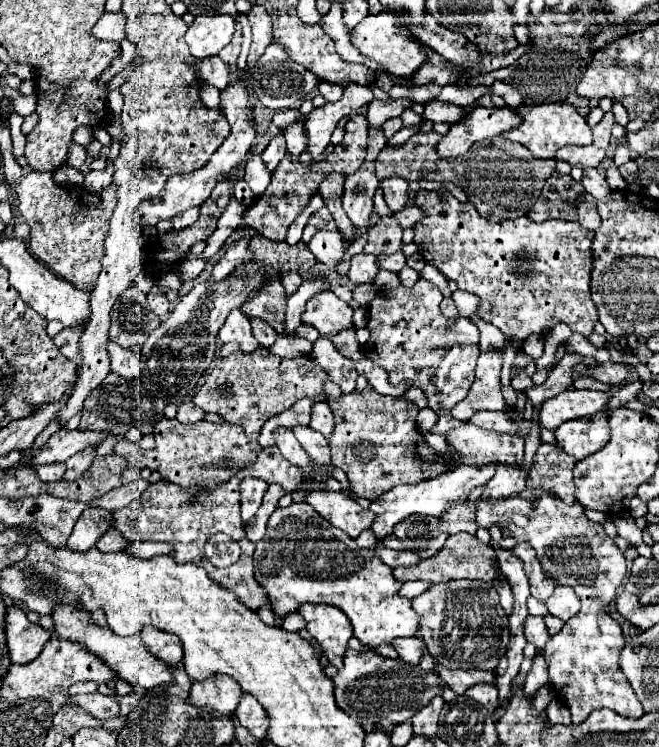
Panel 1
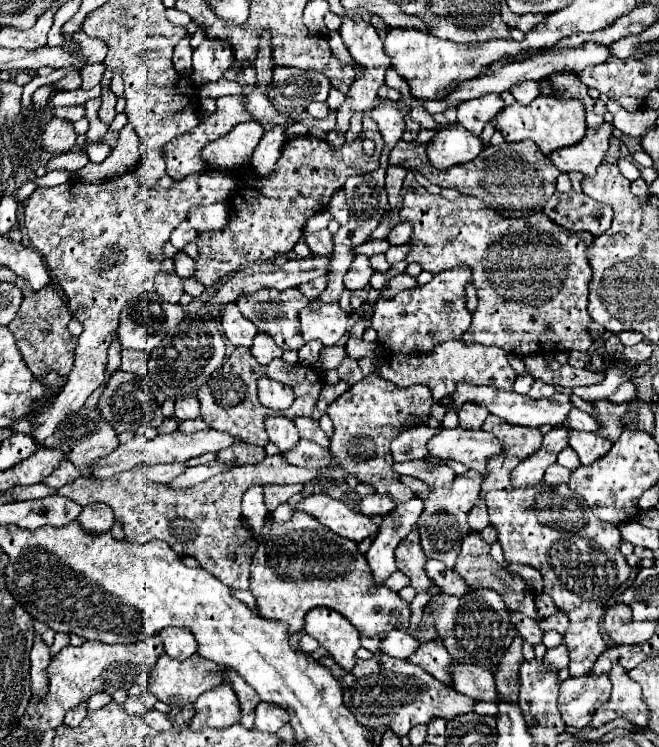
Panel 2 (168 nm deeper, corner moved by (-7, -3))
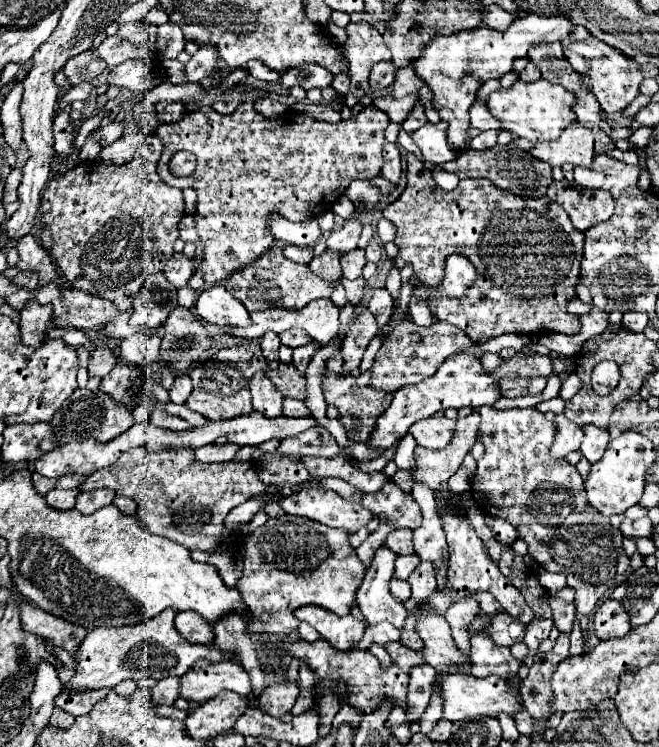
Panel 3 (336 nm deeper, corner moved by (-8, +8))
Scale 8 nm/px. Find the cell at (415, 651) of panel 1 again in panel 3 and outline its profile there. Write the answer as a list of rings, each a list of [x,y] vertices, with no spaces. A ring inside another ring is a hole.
[[[380,623],[380,625],[370,625],[366,627],[362,639],[358,641],[356,649],[368,649],[372,643],[378,645],[386,645],[390,641],[400,641],[400,631],[388,623]]]

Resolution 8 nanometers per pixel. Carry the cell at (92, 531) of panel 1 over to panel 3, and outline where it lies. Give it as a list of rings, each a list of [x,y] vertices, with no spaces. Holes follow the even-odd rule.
[[[94,489],[94,491],[86,491],[86,493],[80,493],[78,495],[78,501],[76,501],[76,509],[80,513],[94,513],[96,509],[100,507],[106,507],[106,505],[112,505],[116,493],[112,489]]]

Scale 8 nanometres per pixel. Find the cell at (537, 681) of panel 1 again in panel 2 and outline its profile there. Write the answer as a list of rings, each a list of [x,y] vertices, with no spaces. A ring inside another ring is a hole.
[[[561,642],[557,648],[551,648],[551,650],[547,650],[547,654],[545,654],[543,662],[545,662],[547,666],[553,666],[553,668],[557,668],[557,670],[561,670],[561,668],[567,668],[567,664],[569,664],[567,646]]]

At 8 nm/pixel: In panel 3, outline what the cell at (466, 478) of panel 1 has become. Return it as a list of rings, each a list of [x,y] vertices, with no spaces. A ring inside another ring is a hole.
[[[380,545],[358,589],[356,603],[364,613],[368,625],[376,625],[380,621],[388,621],[398,629],[402,629],[404,625],[404,617],[408,615],[408,611],[402,601],[390,595],[390,589],[388,589],[388,581],[394,575],[396,557],[398,555],[392,549],[388,549],[386,545]]]

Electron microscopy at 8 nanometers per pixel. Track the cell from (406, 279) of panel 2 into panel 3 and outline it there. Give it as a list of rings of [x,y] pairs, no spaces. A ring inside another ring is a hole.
[[[376,289],[370,303],[368,303],[368,309],[376,315],[376,321],[380,327],[384,327],[388,321],[390,321],[390,315],[392,315],[392,309],[394,309],[394,301],[392,301],[392,295],[388,289]]]

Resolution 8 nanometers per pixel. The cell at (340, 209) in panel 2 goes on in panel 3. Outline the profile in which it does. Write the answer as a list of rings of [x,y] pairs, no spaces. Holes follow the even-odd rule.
[[[340,195],[340,197],[332,203],[330,211],[336,213],[336,215],[340,215],[342,219],[352,219],[352,217],[356,215],[356,209],[354,209],[352,201],[350,201],[346,195]]]

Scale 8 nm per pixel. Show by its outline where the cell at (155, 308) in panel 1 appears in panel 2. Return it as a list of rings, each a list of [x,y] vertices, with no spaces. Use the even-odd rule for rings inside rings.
[[[159,272],[155,276],[155,284],[157,284],[157,294],[171,302],[177,304],[181,294],[183,294],[183,280],[175,274],[175,272]]]

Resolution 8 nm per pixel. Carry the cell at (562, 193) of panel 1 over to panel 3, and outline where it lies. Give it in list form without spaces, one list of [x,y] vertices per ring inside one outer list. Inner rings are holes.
[[[566,179],[552,181],[548,197],[568,213],[578,231],[586,231],[596,223],[608,221],[614,213],[614,199],[608,191],[586,189]]]

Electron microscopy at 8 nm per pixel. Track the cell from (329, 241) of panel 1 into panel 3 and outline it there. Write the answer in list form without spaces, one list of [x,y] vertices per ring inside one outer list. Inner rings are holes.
[[[272,217],[272,235],[290,245],[312,247],[320,241],[322,231],[316,217],[310,217],[308,221],[300,221],[300,223],[284,221],[284,217]]]

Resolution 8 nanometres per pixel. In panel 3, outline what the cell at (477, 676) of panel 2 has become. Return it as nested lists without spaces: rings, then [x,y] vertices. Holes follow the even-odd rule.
[[[424,617],[424,621],[416,627],[424,639],[424,657],[428,665],[432,665],[438,673],[456,669],[460,675],[472,675],[472,661],[456,647],[450,625],[444,617]]]

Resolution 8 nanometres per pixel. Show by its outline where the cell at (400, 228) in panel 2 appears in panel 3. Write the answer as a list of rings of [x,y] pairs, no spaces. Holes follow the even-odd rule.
[[[380,219],[378,221],[378,235],[380,235],[380,239],[384,241],[384,243],[388,243],[388,241],[394,241],[394,237],[396,237],[396,225],[394,223],[390,223],[388,219]]]

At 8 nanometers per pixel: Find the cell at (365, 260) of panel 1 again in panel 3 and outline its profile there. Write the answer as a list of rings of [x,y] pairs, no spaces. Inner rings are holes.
[[[354,249],[352,253],[344,253],[340,257],[340,263],[342,263],[342,273],[346,279],[362,277],[362,267],[366,265],[364,249]]]

